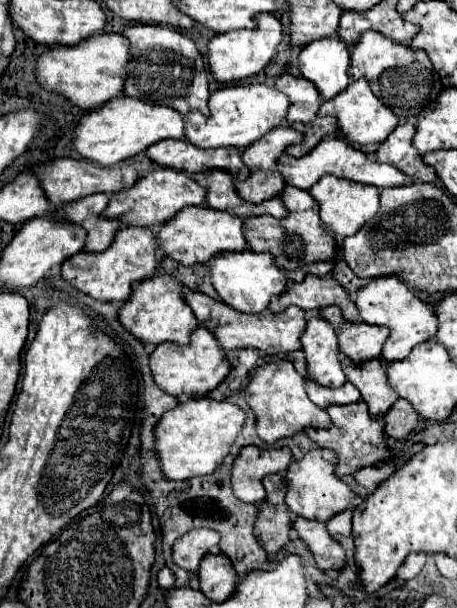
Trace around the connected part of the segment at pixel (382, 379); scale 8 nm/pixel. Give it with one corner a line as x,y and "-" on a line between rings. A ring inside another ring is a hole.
367,360
361,364
343,362
347,380
361,392
361,398
369,406
373,418
383,416
391,404
399,398
397,392
387,384
387,374
381,360

